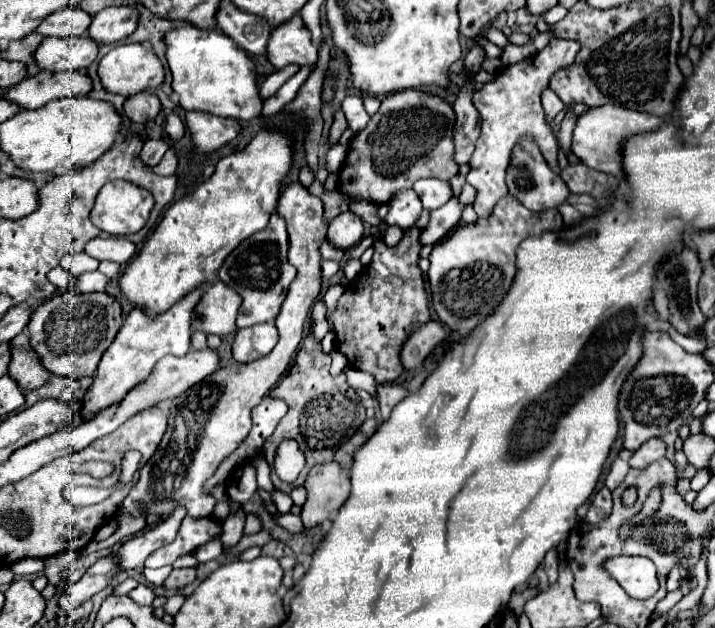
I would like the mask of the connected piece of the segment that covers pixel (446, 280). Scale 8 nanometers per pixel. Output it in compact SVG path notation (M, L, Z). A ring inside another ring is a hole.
M510 194L498 200L488 218L480 218L470 226L460 226L452 236L436 244L430 254L428 282L432 290L432 308L438 318L458 334L468 336L508 292L514 280L514 258L520 242L532 234L560 228L562 216L556 208L532 212Z

